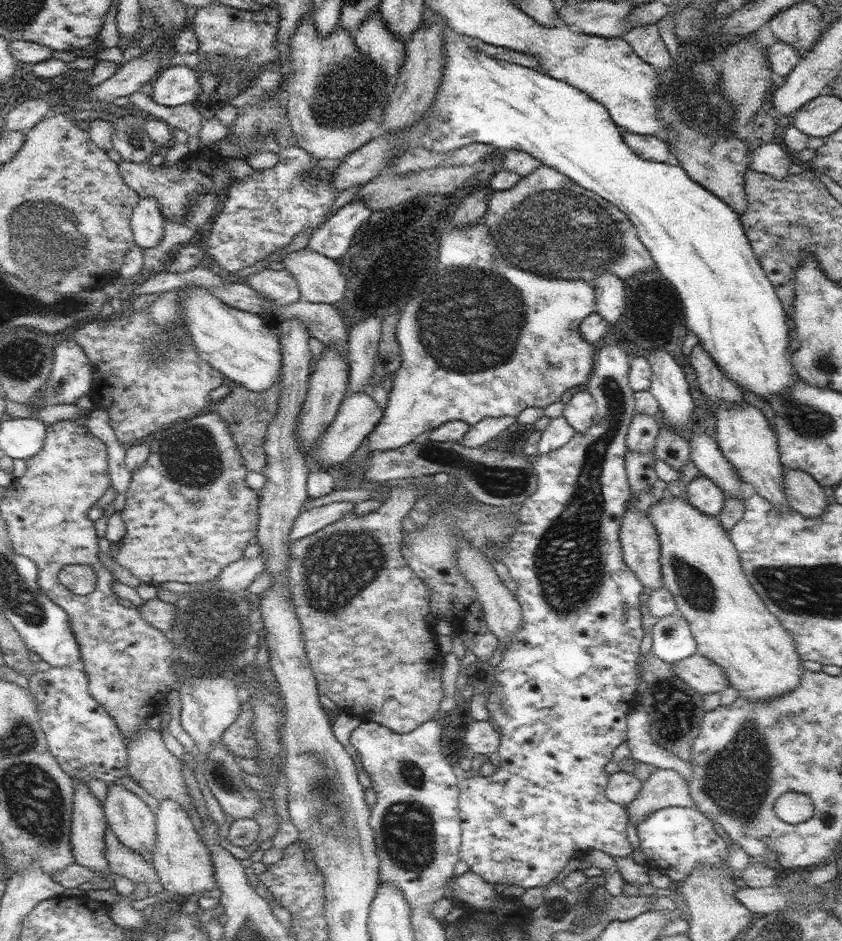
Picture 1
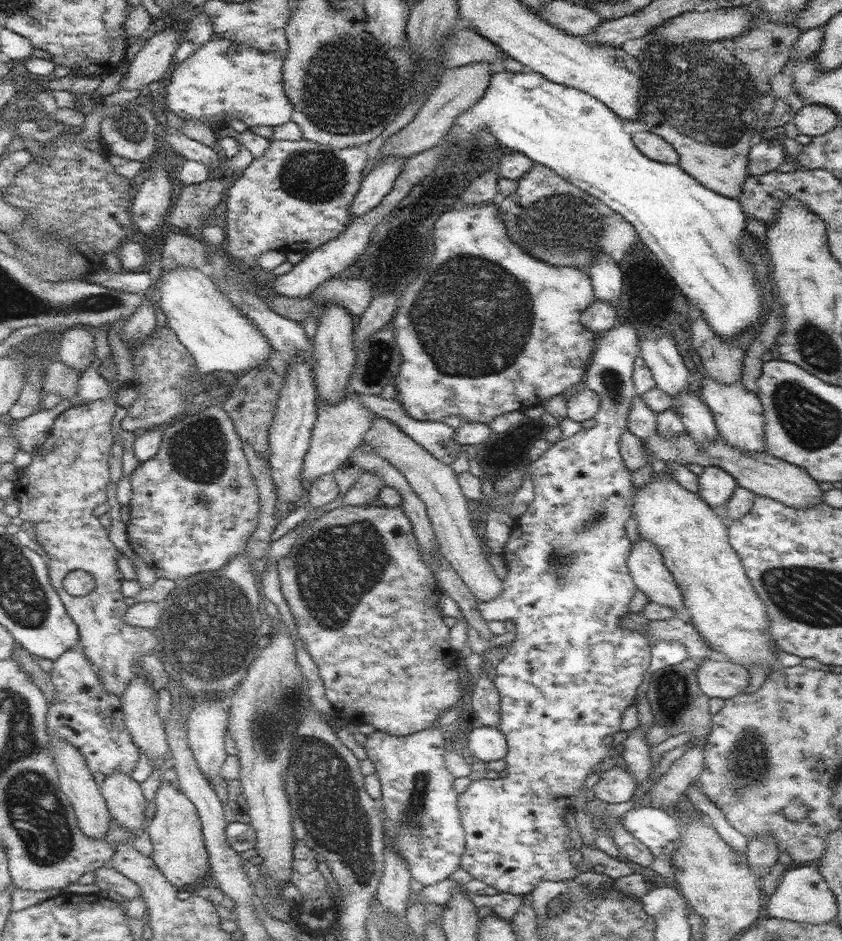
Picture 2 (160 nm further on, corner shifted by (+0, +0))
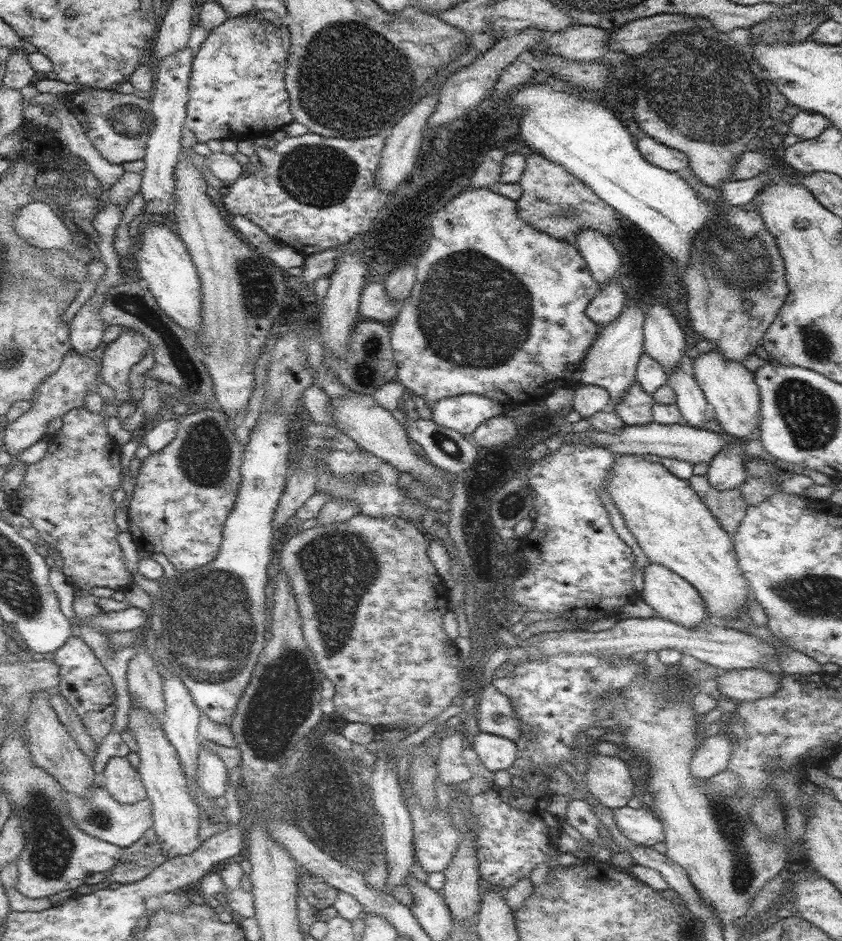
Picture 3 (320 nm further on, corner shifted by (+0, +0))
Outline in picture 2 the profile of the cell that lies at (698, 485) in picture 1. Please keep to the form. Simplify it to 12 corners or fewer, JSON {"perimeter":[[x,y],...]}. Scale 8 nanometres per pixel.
{"perimeter":[[710,465],[699,474],[696,493],[725,517],[738,486],[726,469]]}

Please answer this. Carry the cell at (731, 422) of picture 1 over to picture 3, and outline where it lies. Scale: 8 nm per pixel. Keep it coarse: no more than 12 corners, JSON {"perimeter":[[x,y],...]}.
{"perimeter":[[716,350],[694,358],[716,427],[757,437],[755,373]]}

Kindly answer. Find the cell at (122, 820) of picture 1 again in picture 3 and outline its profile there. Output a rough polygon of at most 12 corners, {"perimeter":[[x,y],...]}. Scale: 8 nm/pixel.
{"perimeter":[[114,756],[104,768],[104,788],[134,804],[147,792],[128,758]]}

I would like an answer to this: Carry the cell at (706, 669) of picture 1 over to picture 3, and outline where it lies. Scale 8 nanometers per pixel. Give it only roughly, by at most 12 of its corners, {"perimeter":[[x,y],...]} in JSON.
{"perimeter":[[750,668],[721,672],[718,690],[730,699],[774,696],[783,674]]}

